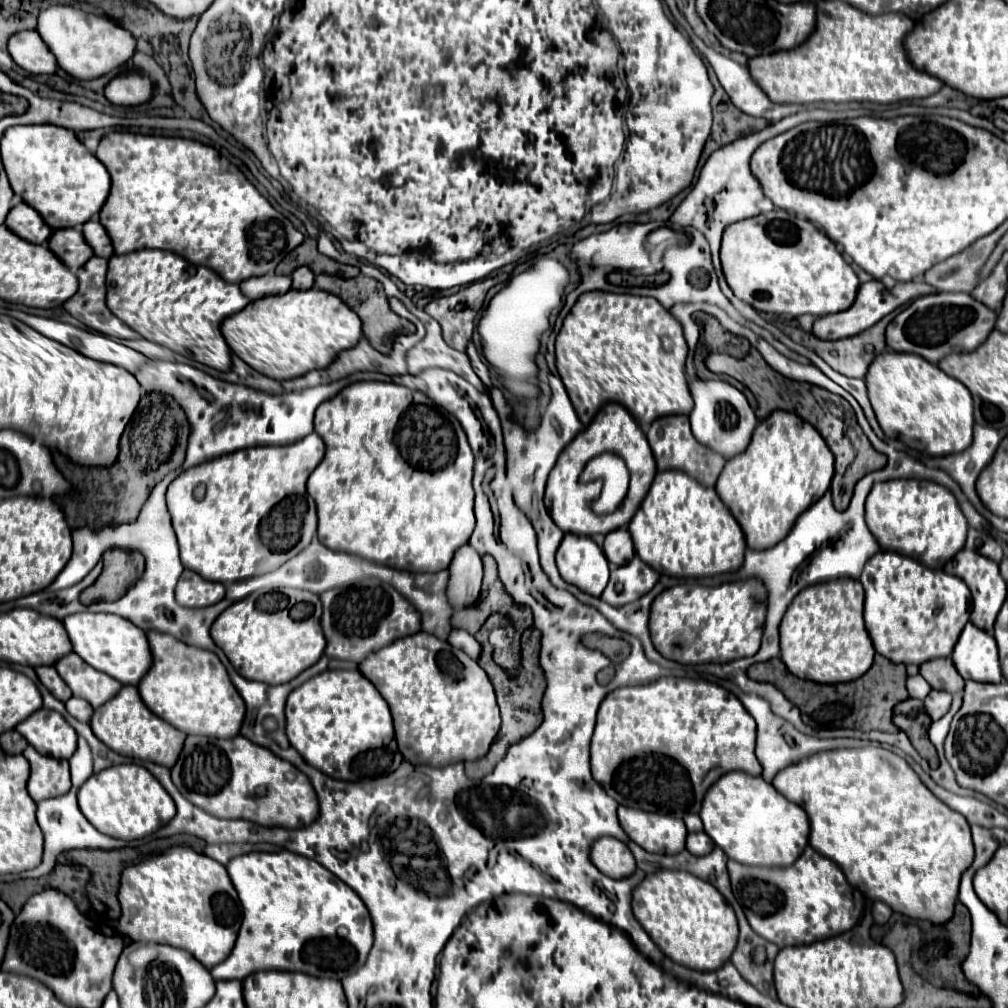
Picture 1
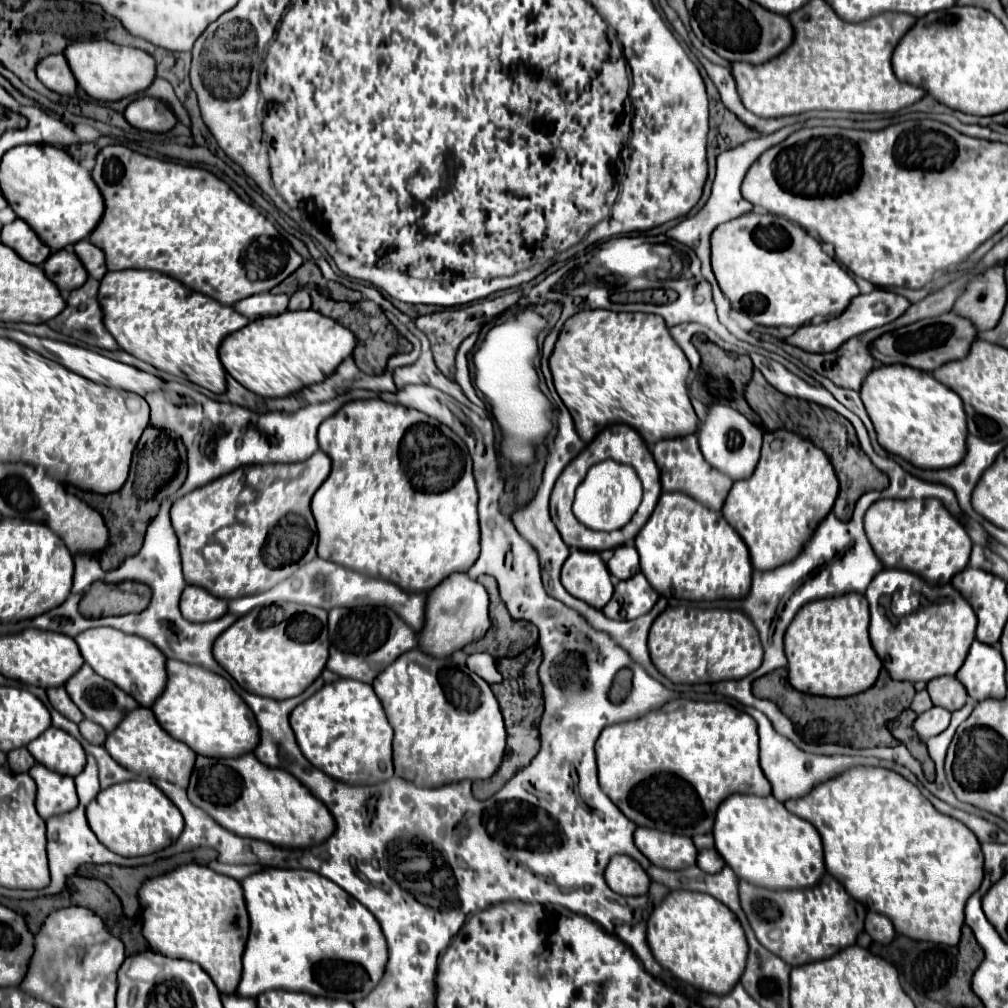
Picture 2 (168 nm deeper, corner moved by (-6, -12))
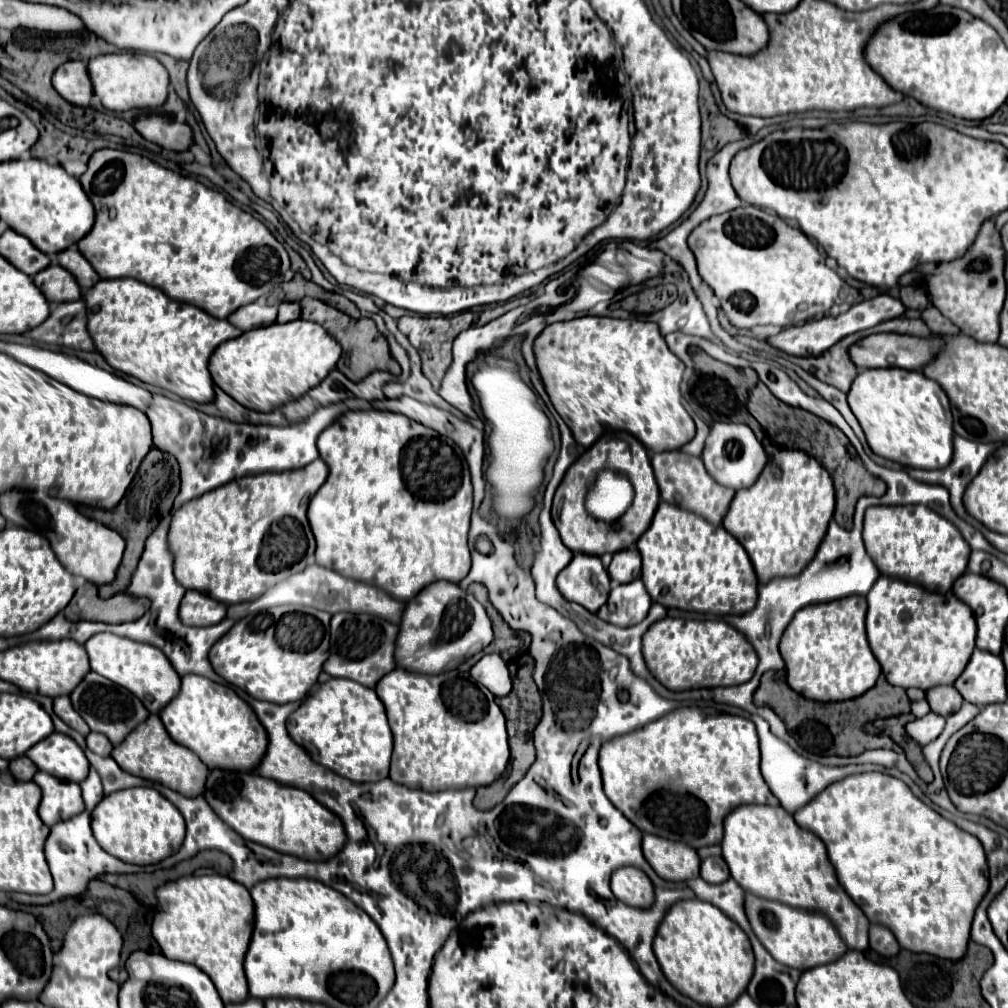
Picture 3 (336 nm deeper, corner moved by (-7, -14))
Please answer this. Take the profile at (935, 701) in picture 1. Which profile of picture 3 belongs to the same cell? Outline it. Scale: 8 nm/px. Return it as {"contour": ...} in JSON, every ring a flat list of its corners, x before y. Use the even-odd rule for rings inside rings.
{"contour":[[929,712,927,716,923,718,917,718,913,722,907,724,907,734,921,746,933,742,945,728,945,718,939,716,939,714,933,714]]}

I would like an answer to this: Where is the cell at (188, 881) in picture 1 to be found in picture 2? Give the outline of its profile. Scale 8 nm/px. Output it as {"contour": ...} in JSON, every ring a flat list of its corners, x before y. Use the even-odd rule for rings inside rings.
{"contour":[[184,864,172,872,166,872,156,878,148,878,140,892,140,906,142,906,142,936,148,940,154,952,160,952,168,958,182,958,200,964,208,976,214,980,222,994,236,992,242,974,242,952,248,940,248,912,244,908,244,896,240,882,210,870,208,866,200,864]]}

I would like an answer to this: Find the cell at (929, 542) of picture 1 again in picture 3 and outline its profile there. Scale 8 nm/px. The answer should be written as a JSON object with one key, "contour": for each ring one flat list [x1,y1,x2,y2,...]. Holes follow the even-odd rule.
{"contour":[[871,506,865,510,863,526,865,548,883,576,901,576,929,588,929,592,947,592,953,580,967,570,971,554,961,532,945,518,925,506]]}

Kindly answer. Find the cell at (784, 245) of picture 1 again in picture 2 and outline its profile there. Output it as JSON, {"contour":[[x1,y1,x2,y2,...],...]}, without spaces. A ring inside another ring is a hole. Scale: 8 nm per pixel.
{"contour":[[746,214,718,226,712,232,712,270,732,308,748,314,762,326,804,326,814,318,834,318,842,314,854,296,860,294,854,278,824,250,822,244,790,220,774,214]]}

